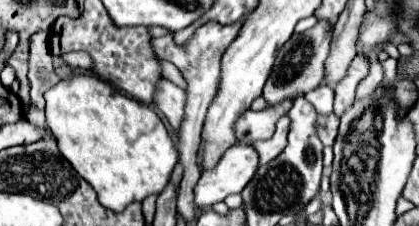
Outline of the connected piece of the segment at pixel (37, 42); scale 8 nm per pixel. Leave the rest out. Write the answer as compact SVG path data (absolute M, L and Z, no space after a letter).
M39 31L31 37L31 55L29 55L29 79L31 79L31 93L33 105L43 109L43 93L59 83L59 77L53 69L53 57L49 51L49 39L45 31Z

